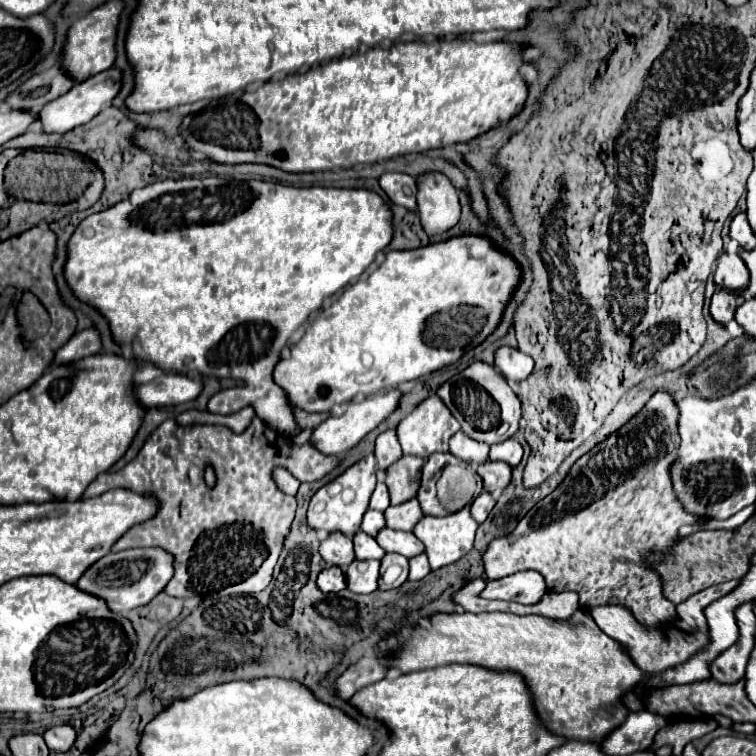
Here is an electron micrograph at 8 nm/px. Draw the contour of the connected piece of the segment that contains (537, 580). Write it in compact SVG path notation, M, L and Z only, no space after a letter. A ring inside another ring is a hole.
M530 569L530 571L508 575L504 579L488 581L486 589L482 591L482 597L532 605L532 603L538 603L546 591L548 589L544 585L544 577L534 569Z

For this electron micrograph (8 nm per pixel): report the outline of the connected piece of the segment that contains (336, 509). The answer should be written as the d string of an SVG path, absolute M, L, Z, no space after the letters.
M374 455L364 457L362 461L358 461L356 465L348 467L338 479L342 485L342 491L338 495L328 495L328 487L322 487L314 493L310 507L308 507L308 525L312 529L324 529L328 533L344 533L348 537L352 537L356 531L360 531L360 521L364 517L364 513L368 511L368 501L370 495L376 487L376 461Z

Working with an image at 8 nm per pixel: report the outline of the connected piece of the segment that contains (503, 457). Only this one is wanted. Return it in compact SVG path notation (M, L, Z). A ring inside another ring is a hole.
M510 437L508 441L496 443L490 447L490 459L492 461L504 461L510 467L516 467L522 461L522 445L514 437Z

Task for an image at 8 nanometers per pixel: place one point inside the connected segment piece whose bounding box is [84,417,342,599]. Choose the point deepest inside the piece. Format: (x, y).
(231, 536)

